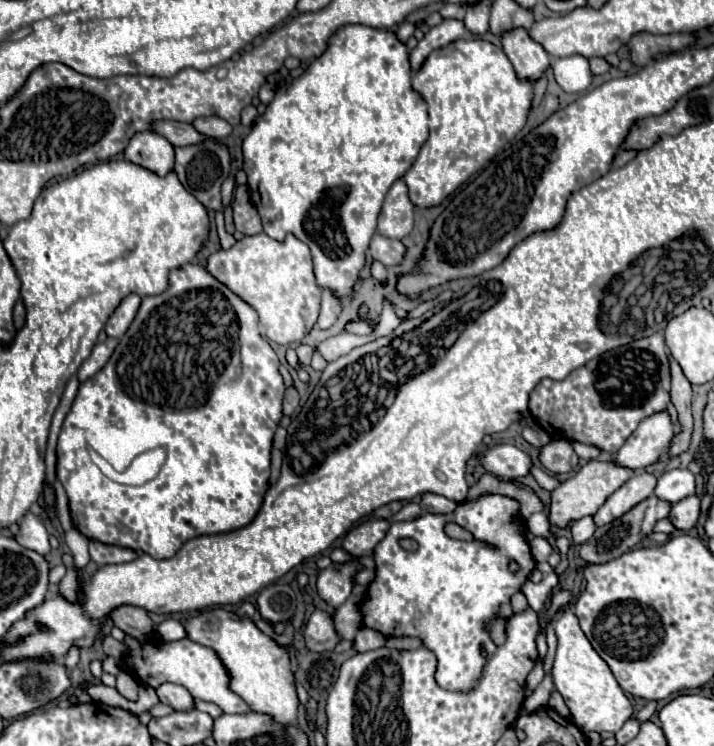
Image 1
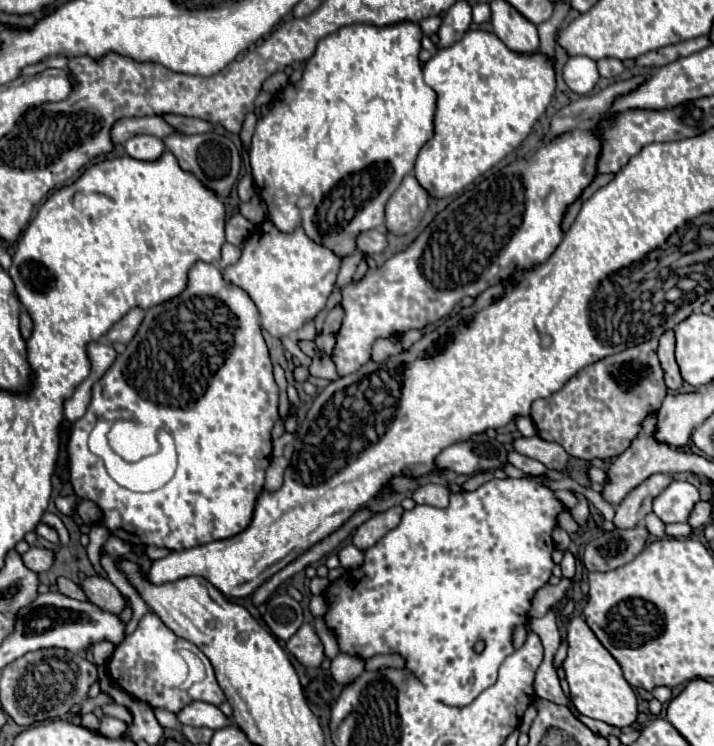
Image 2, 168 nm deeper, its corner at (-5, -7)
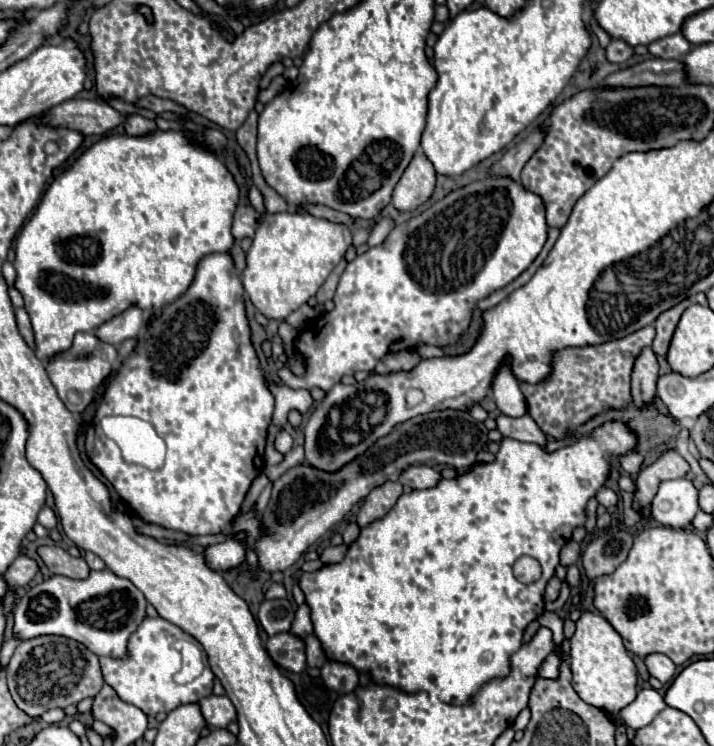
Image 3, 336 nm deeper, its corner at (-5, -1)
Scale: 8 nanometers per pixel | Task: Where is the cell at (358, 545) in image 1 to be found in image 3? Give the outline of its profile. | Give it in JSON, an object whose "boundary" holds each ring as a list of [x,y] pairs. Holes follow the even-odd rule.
{"boundary":[[[388,480],[388,484],[382,484],[380,488],[374,488],[364,498],[364,504],[358,512],[358,524],[366,526],[366,524],[382,518],[396,504],[400,494],[402,494],[402,484],[400,482],[390,482]]]}

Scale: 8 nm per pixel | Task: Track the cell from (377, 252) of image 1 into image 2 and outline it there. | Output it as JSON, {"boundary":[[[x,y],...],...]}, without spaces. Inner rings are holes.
{"boundary":[[[368,230],[358,236],[358,250],[368,256],[382,254],[386,250],[386,246],[388,246],[388,238],[382,230]]]}

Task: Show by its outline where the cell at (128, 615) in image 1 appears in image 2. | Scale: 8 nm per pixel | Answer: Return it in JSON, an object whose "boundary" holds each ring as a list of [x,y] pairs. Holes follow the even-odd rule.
{"boundary":[[[102,576],[86,578],[82,582],[82,590],[92,604],[100,606],[102,610],[108,610],[110,614],[122,614],[126,604],[128,604],[126,598],[118,592],[118,588]]]}

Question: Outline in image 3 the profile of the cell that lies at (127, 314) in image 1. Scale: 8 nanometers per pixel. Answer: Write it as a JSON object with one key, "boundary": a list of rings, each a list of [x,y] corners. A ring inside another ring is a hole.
{"boundary":[[[132,306],[124,310],[120,316],[114,316],[112,320],[100,324],[100,328],[96,328],[96,336],[106,344],[116,346],[128,338],[134,338],[140,328],[142,328],[142,310]]]}

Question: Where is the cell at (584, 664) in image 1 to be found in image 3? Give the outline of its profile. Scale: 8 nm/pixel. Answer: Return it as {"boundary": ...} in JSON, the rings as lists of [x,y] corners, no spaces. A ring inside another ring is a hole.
{"boundary":[[[584,612],[576,622],[576,632],[570,638],[572,656],[572,686],[578,696],[606,712],[620,712],[636,698],[636,666],[630,652],[624,648],[622,636],[608,624],[608,620],[596,612]]]}

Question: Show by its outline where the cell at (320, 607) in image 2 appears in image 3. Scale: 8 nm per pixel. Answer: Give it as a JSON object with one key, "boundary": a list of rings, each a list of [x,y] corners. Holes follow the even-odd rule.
{"boundary":[[[302,604],[302,606],[298,606],[298,610],[296,610],[296,616],[294,616],[294,620],[292,620],[290,632],[292,632],[294,636],[304,638],[304,636],[308,634],[306,630],[310,630],[310,634],[312,634],[312,620],[310,620],[310,608],[308,608],[306,604]]]}

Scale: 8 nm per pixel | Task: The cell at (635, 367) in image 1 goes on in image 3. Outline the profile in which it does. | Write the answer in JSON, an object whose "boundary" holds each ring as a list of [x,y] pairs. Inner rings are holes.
{"boundary":[[[650,324],[648,328],[640,328],[640,332],[632,332],[620,340],[610,340],[604,344],[596,346],[584,346],[584,348],[562,348],[556,352],[556,360],[552,360],[552,372],[548,374],[546,380],[540,384],[522,384],[520,390],[526,396],[528,404],[528,414],[534,418],[538,428],[552,438],[562,438],[568,428],[576,430],[580,424],[584,424],[588,418],[606,412],[610,408],[626,408],[632,400],[630,396],[630,374],[634,368],[634,360],[640,354],[640,350],[654,340],[654,326]]]}

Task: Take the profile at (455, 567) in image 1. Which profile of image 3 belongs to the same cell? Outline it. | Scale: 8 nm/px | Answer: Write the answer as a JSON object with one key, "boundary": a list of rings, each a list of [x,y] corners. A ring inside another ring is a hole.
{"boundary":[[[606,422],[598,428],[594,428],[592,434],[578,438],[574,444],[560,448],[556,452],[546,452],[544,446],[532,444],[532,442],[520,442],[512,438],[502,438],[500,450],[494,456],[494,462],[478,462],[468,472],[446,480],[442,478],[436,486],[424,488],[424,490],[412,490],[410,494],[402,494],[398,502],[390,508],[386,516],[380,520],[374,520],[372,524],[364,526],[360,530],[360,536],[348,546],[348,552],[342,562],[338,564],[326,564],[316,572],[304,572],[298,580],[306,604],[310,606],[310,616],[314,624],[314,636],[320,640],[324,654],[328,660],[350,664],[358,672],[370,674],[370,680],[376,684],[388,684],[394,688],[400,688],[402,692],[436,692],[436,696],[442,702],[448,704],[466,704],[486,682],[494,678],[506,678],[510,674],[510,656],[522,646],[522,634],[524,628],[536,620],[544,612],[544,588],[546,582],[554,576],[554,568],[560,564],[560,548],[572,538],[572,532],[576,526],[584,526],[586,522],[586,504],[590,498],[596,496],[596,492],[604,486],[604,482],[610,476],[610,460],[614,456],[622,456],[638,446],[638,436],[624,424],[624,422]],[[520,556],[538,556],[538,562],[542,566],[540,580],[532,584],[522,584],[512,574],[512,564]]]}

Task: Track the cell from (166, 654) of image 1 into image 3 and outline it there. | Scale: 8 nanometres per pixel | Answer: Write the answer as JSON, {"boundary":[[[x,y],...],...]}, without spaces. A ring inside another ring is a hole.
{"boundary":[[[146,618],[140,624],[140,628],[132,634],[128,652],[130,652],[128,660],[102,656],[100,658],[102,674],[106,684],[114,688],[120,700],[134,704],[148,718],[156,716],[158,712],[172,712],[180,704],[198,702],[204,696],[212,694],[214,674],[208,668],[202,646],[192,636],[182,632],[178,626],[170,624],[168,620]]]}

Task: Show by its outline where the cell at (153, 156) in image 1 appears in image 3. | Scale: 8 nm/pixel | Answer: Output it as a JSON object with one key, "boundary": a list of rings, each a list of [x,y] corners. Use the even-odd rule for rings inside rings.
{"boundary":[[[128,114],[126,122],[124,122],[124,130],[130,136],[140,136],[140,134],[148,134],[148,132],[156,130],[156,124],[154,124],[154,120],[144,118],[140,114]]]}

